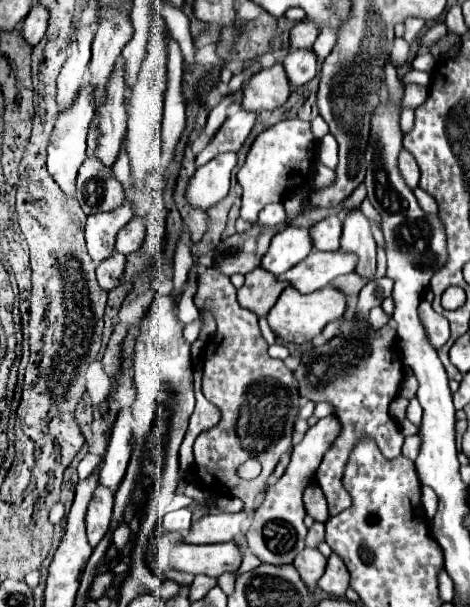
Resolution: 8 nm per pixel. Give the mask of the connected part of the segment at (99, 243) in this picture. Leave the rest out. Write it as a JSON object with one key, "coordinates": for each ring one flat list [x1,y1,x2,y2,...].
{"coordinates":[[127,200,119,210,113,210,111,214,93,214,87,218,85,240,93,262,103,262,113,254,115,236,131,218,133,218,133,208]]}

